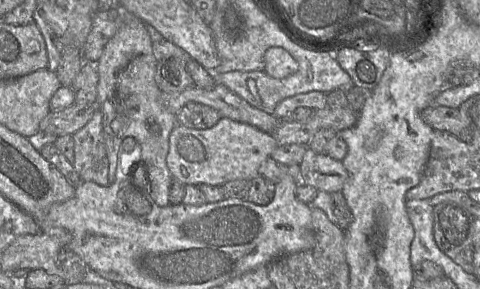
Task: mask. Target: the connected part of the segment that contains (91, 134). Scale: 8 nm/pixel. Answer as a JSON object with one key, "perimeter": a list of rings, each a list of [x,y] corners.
{"perimeter":[[[100,110],[73,135],[73,166],[82,181],[92,181],[101,186],[109,183],[109,160],[103,138],[103,117]]]}

